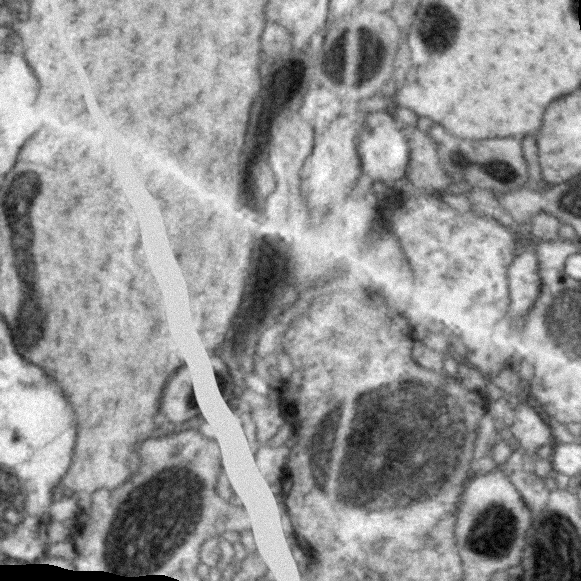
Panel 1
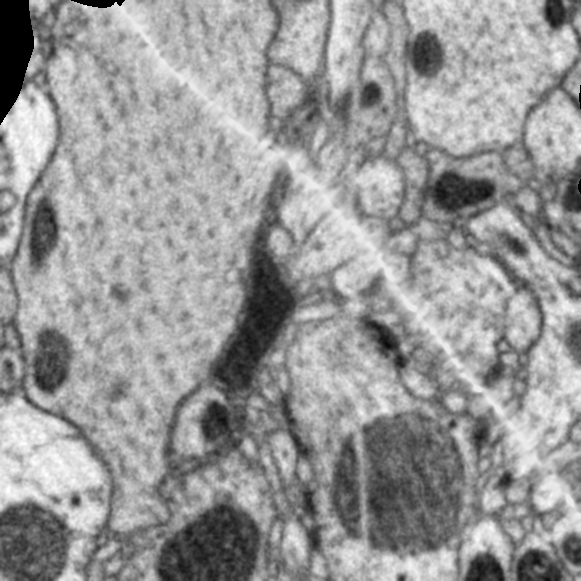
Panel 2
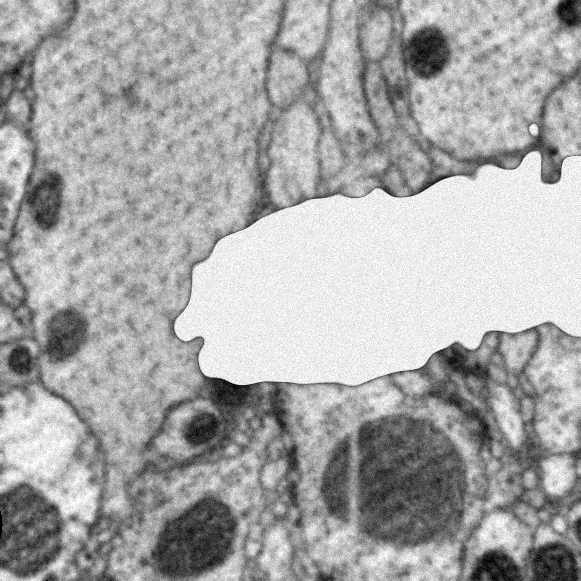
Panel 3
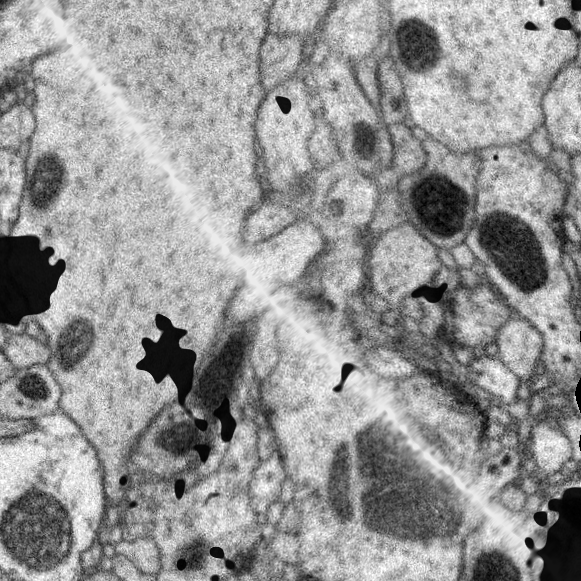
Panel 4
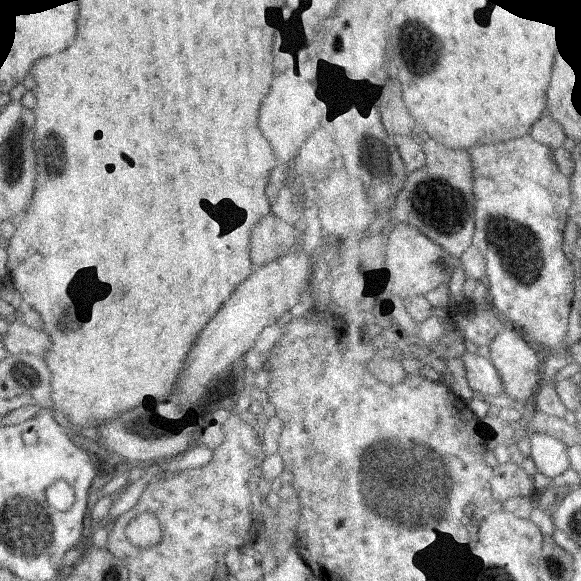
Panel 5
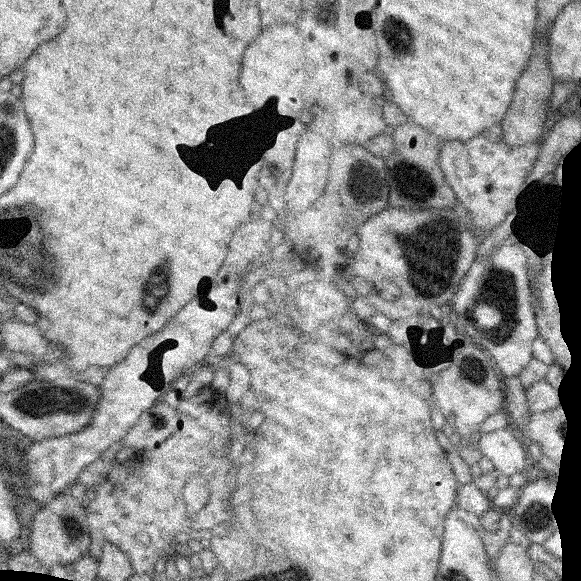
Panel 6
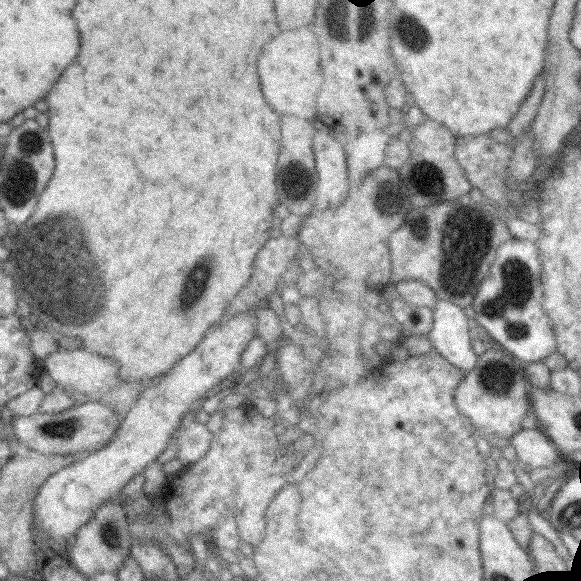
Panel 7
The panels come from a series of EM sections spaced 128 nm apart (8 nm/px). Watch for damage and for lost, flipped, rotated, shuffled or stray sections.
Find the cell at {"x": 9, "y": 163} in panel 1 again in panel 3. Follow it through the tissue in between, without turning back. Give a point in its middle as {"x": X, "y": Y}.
{"x": 4, "y": 163}

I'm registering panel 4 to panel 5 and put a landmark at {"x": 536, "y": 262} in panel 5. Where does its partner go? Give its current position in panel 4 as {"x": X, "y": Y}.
{"x": 535, "y": 259}

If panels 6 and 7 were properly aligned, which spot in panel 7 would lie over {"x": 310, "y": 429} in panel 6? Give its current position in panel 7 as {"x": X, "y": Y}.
{"x": 342, "y": 438}

